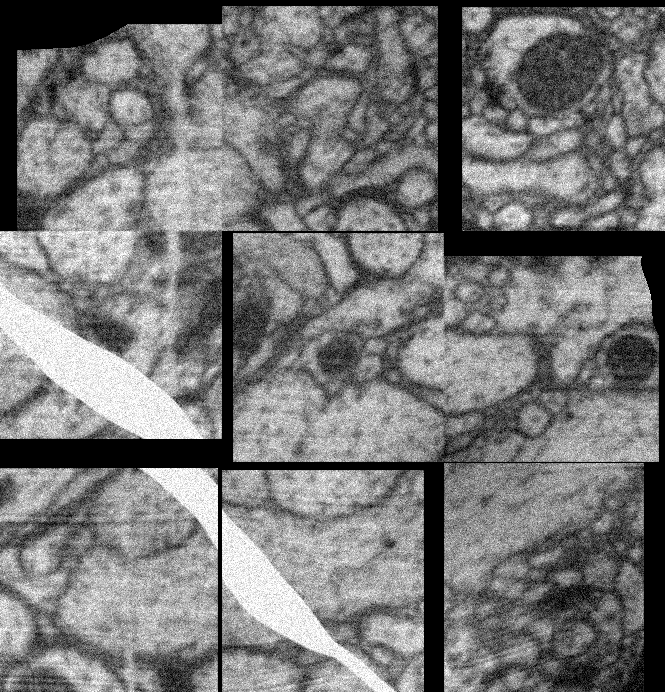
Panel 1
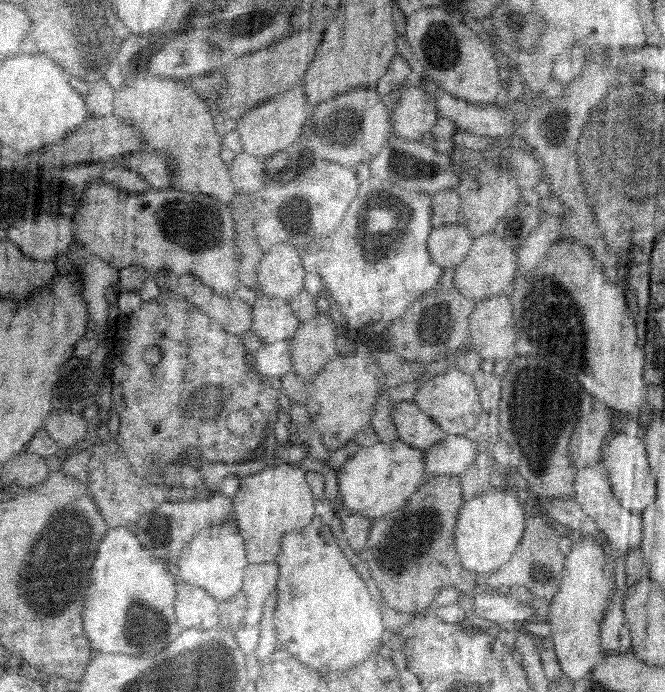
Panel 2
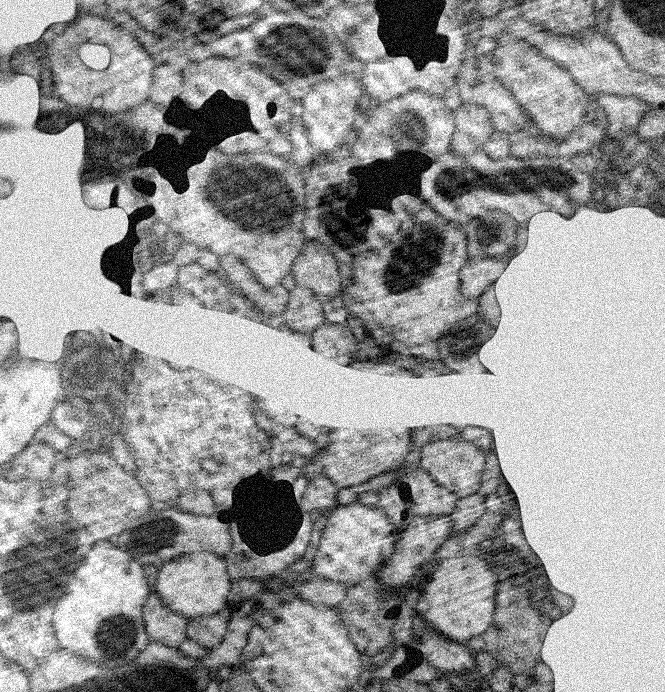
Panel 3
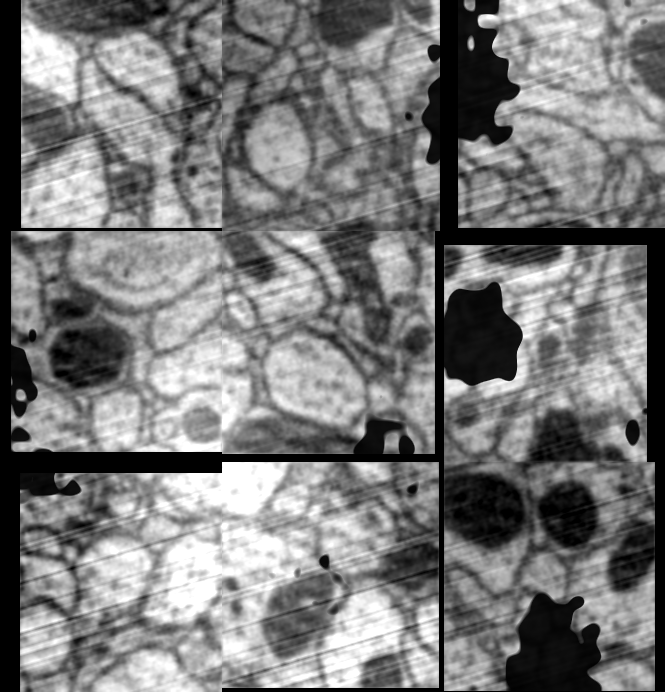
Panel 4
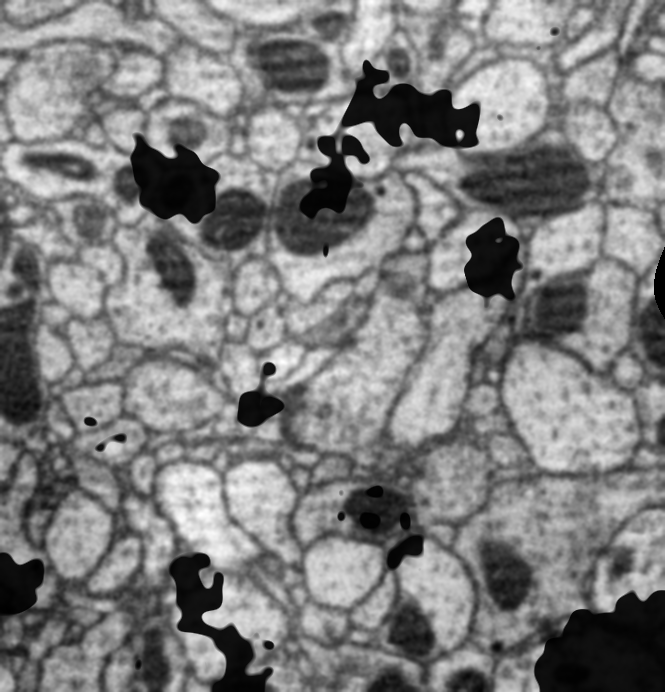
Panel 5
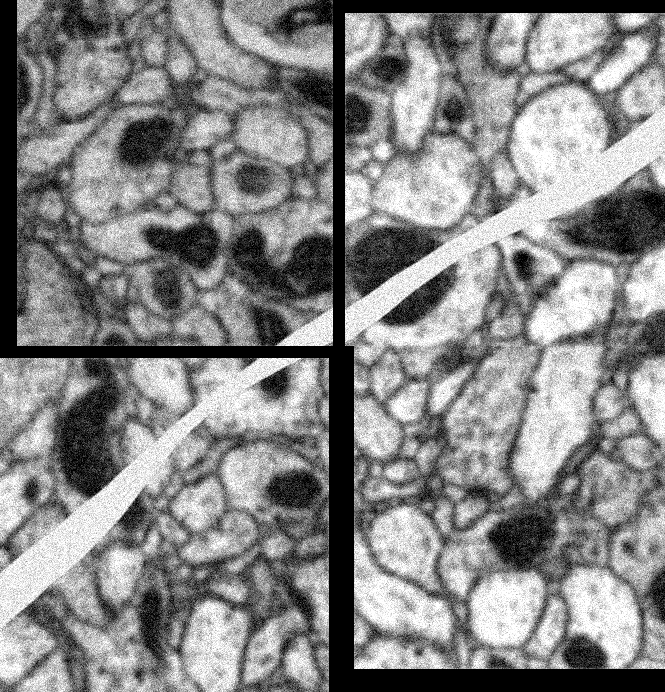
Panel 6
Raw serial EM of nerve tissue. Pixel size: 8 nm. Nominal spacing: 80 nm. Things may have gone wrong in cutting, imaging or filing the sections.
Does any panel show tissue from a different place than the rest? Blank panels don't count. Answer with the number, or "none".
1

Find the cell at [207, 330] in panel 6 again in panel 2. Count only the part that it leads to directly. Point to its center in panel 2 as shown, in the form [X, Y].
[449, 243]

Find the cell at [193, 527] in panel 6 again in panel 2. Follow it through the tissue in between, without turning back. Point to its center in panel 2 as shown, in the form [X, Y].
[452, 398]

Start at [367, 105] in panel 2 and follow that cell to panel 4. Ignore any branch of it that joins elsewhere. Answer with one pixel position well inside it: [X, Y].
[204, 423]

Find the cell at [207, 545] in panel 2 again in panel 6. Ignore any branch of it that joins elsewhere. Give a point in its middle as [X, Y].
[502, 609]

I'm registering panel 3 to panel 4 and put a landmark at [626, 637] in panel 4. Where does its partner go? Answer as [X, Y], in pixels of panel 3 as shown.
[394, 348]

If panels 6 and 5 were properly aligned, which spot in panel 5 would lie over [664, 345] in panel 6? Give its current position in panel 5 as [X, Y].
[558, 317]

